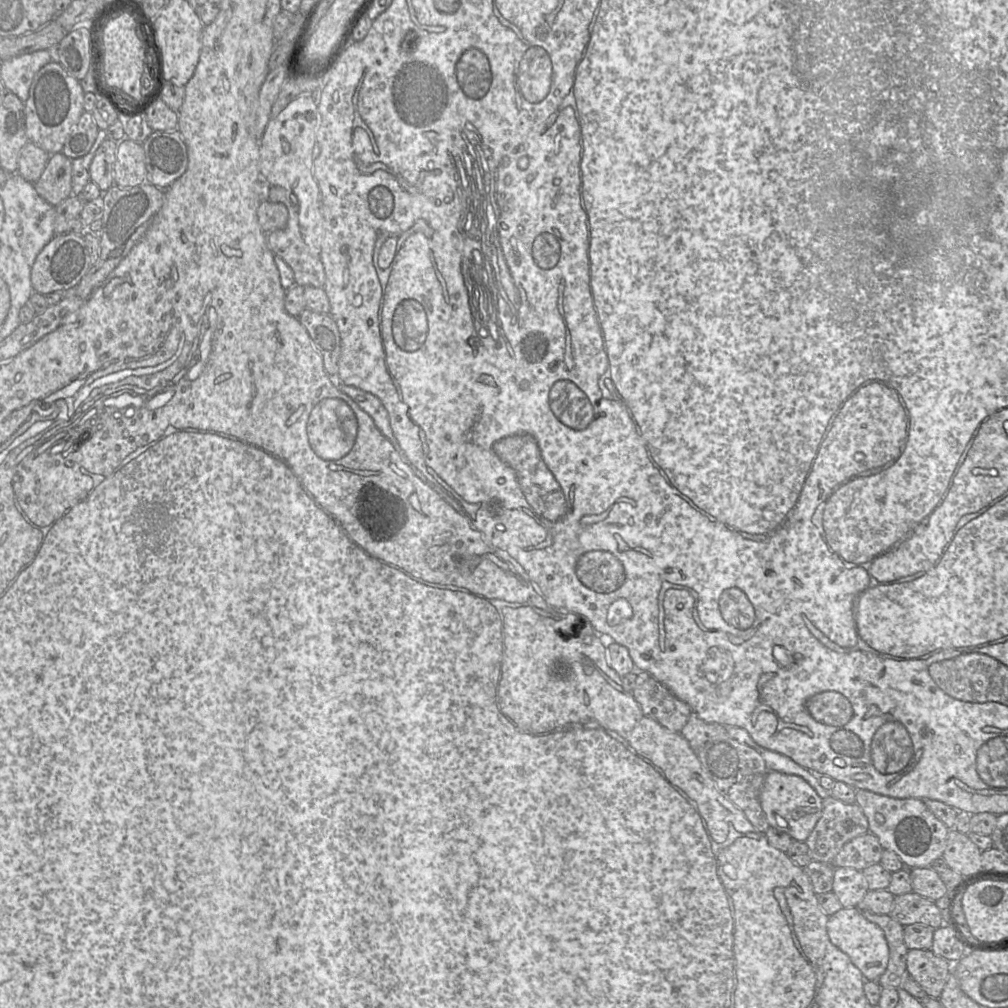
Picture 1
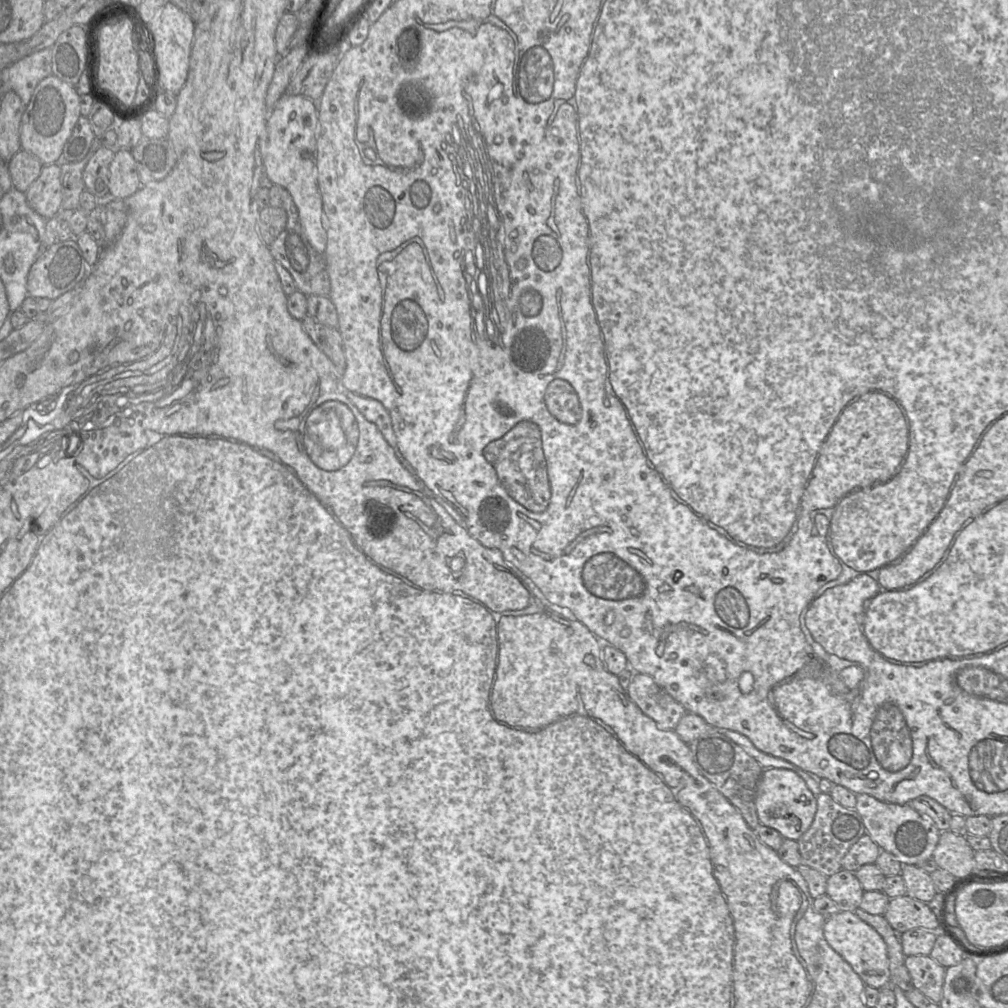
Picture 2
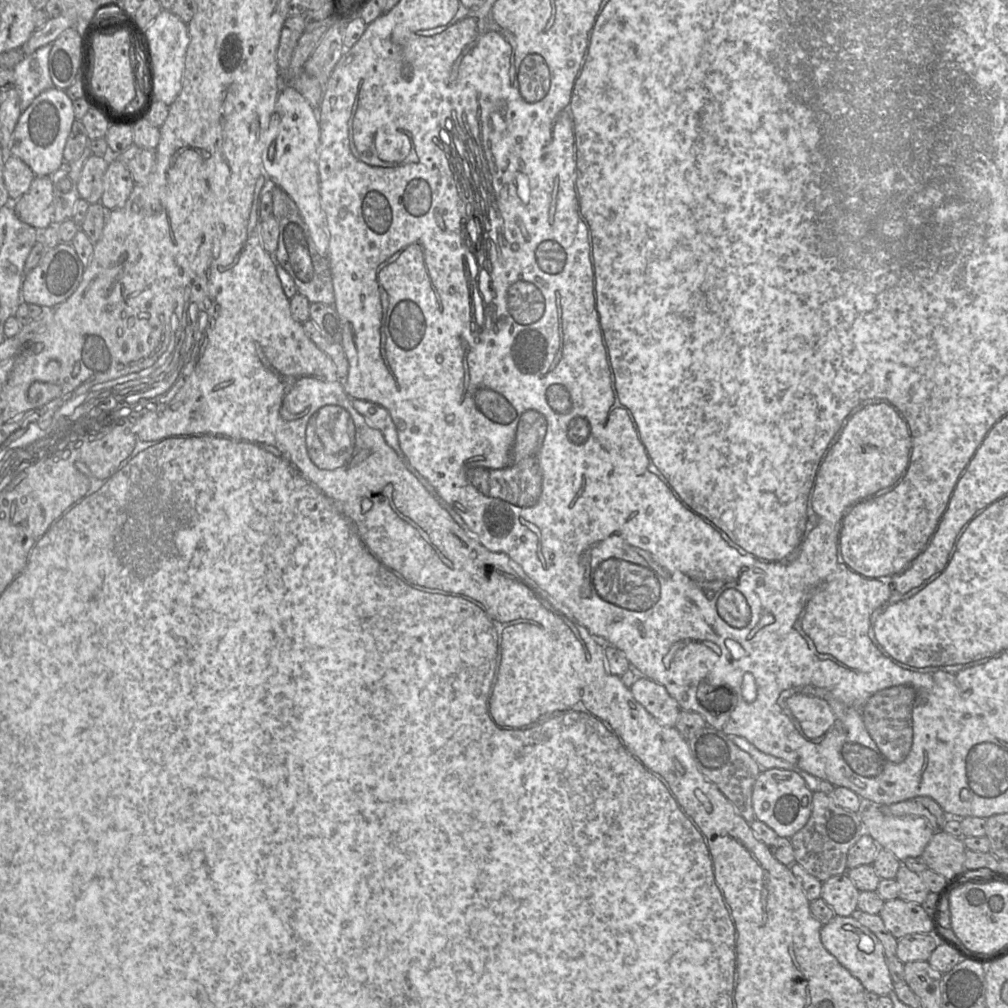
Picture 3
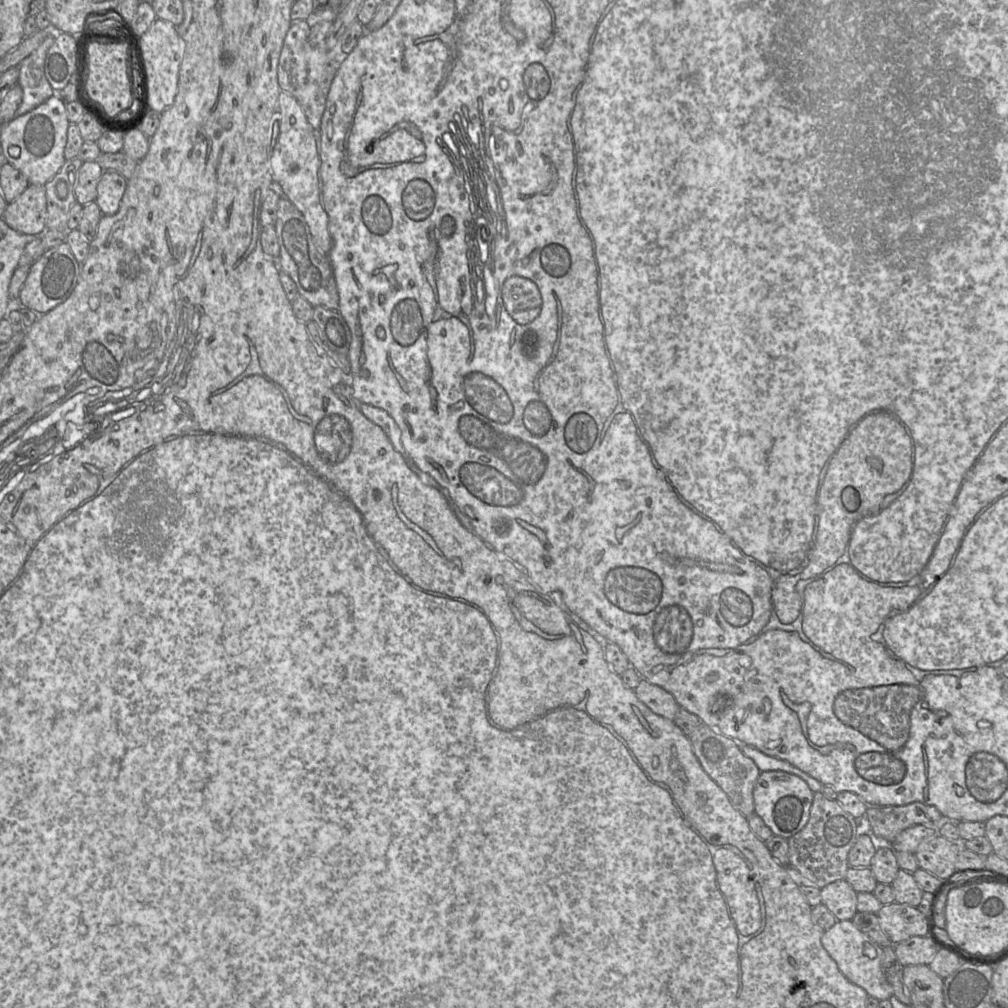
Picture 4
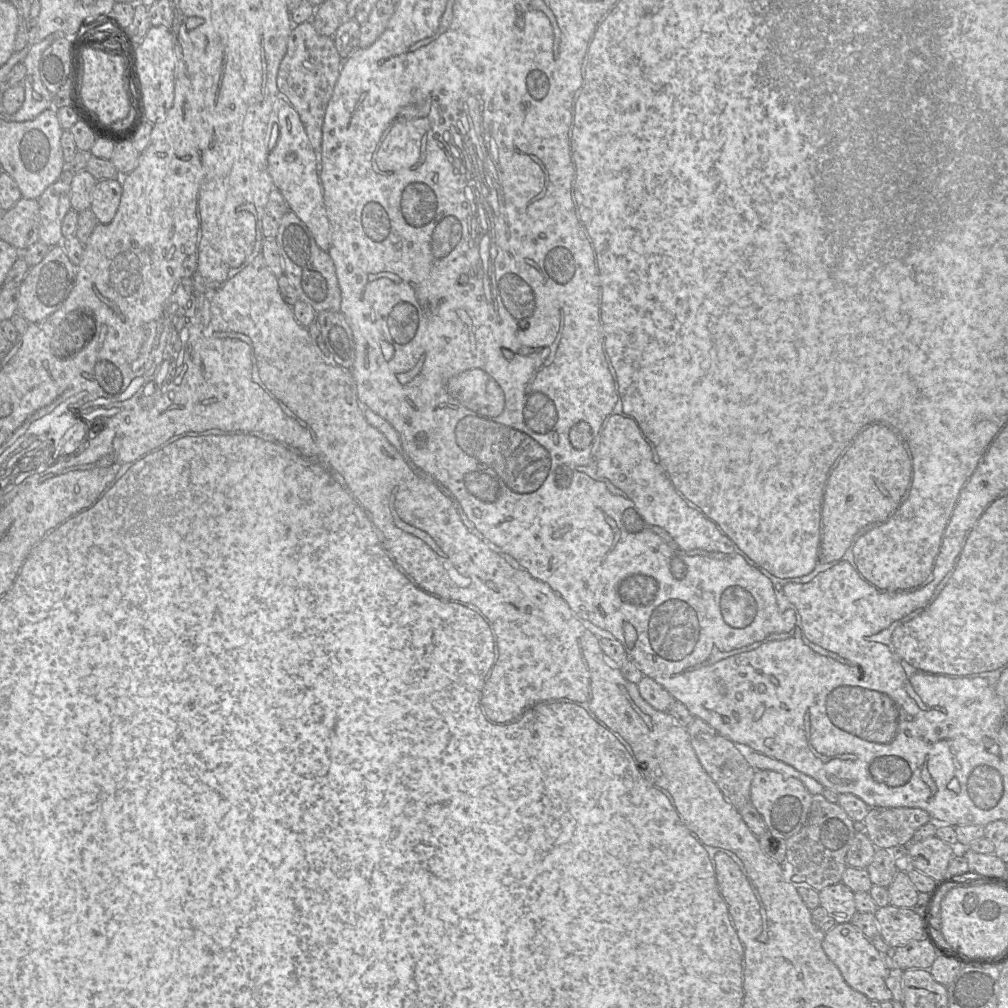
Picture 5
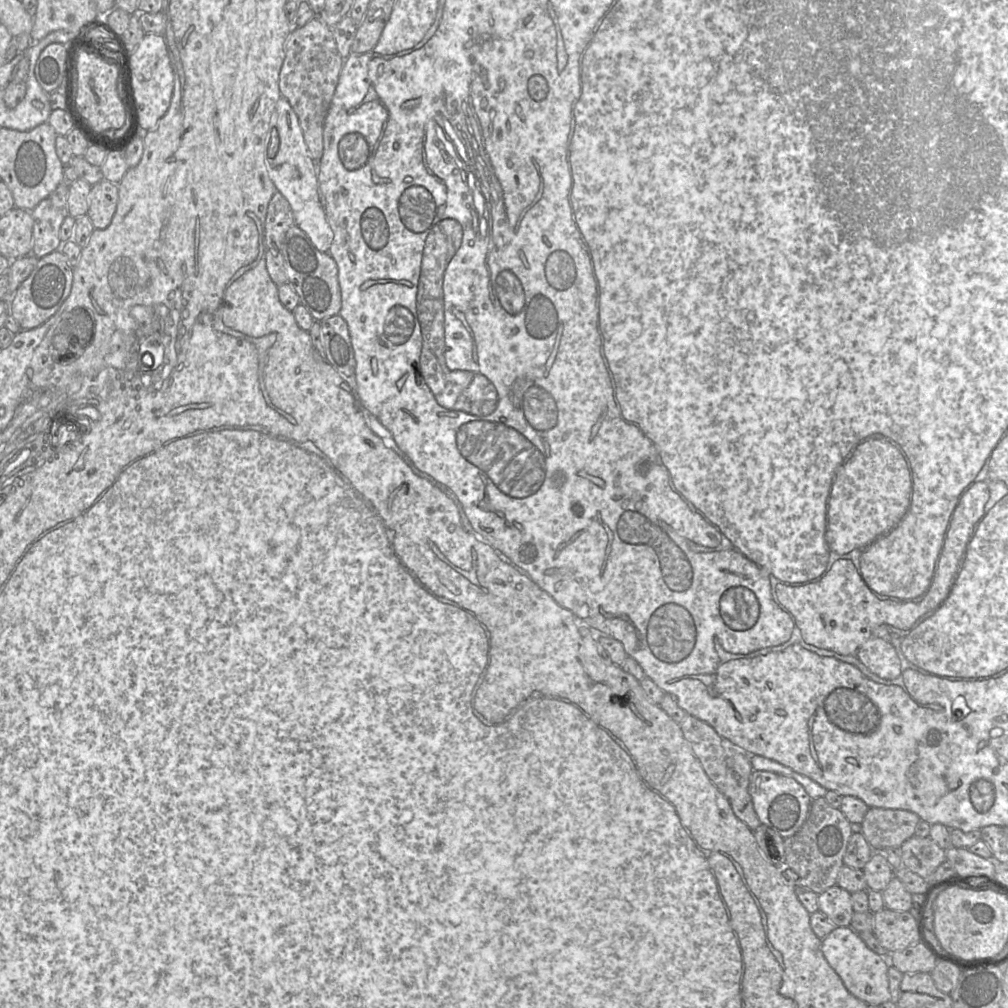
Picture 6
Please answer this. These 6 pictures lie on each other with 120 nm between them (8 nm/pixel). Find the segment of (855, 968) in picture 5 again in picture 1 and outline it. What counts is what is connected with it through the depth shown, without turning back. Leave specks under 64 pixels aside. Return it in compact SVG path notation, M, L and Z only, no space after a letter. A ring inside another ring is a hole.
M843 907L829 916L827 933L830 941L861 971L866 981L877 981L885 972L888 959L889 947L883 930L864 917L857 907Z

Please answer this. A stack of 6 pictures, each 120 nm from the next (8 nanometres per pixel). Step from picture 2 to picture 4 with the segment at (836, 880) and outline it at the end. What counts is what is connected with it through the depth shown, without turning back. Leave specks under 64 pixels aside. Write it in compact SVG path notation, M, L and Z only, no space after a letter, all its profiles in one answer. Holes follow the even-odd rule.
M845 880L834 881L820 891L821 903L840 920L851 920L857 912L857 892Z

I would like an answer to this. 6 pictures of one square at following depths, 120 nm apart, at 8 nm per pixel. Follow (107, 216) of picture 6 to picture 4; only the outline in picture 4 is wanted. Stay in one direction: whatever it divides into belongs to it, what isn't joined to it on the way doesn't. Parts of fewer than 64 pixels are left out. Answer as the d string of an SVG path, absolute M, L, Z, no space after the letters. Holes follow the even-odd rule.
M104 171L97 185L97 198L102 215L115 214L127 186L127 179L117 172Z

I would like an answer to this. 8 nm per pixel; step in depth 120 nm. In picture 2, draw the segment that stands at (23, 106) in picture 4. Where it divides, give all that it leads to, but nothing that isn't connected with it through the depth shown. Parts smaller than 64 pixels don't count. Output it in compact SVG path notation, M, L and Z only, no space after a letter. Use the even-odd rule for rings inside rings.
M45 48L30 54L5 69L5 82L27 106L41 80L52 75L52 49Z

